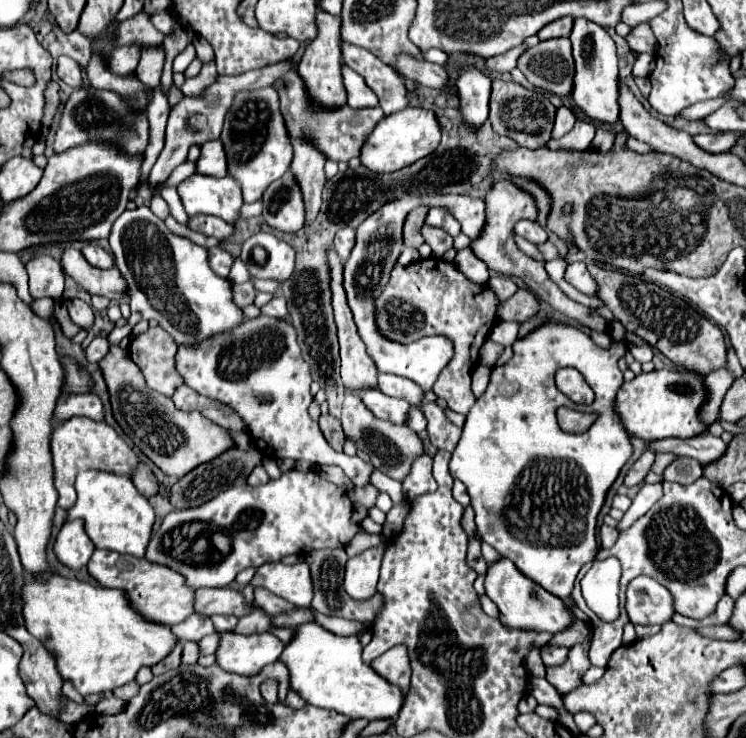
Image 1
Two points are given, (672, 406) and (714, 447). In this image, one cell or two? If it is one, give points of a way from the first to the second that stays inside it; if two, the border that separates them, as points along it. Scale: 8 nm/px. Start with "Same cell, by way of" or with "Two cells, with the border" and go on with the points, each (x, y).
Two cells, with the border (647, 442), (663, 440), (667, 437), (678, 437), (681, 439), (686, 439), (689, 437), (700, 435), (701, 433), (704, 433), (706, 430)

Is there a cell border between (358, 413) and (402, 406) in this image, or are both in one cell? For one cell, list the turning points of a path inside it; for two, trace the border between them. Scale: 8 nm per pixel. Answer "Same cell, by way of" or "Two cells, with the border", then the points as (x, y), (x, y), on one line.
Two cells, with the border (353, 391), (375, 417), (397, 425), (405, 424)

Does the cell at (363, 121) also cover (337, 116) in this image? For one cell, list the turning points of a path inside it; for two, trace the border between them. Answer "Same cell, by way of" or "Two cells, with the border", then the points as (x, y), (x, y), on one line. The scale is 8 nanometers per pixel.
Same cell, by way of (350, 120)

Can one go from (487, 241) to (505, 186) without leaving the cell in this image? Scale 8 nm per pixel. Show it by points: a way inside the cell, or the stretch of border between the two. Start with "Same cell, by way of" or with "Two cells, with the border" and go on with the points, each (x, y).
Same cell, by way of (504, 215)

